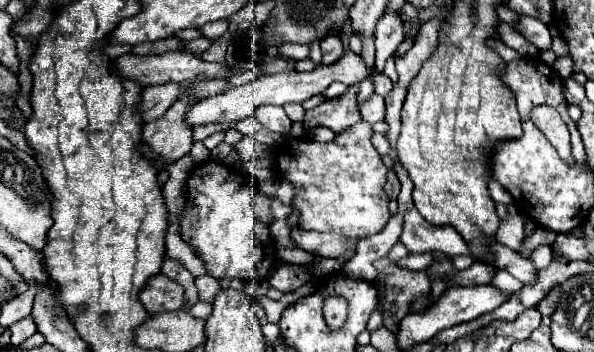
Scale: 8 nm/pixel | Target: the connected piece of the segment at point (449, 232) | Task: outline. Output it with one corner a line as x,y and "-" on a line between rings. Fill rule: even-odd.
413,208
405,214
401,242
405,244
405,248
409,252
439,250
447,256
459,256
459,254
471,256
467,242
453,226
433,226
417,212
417,208

